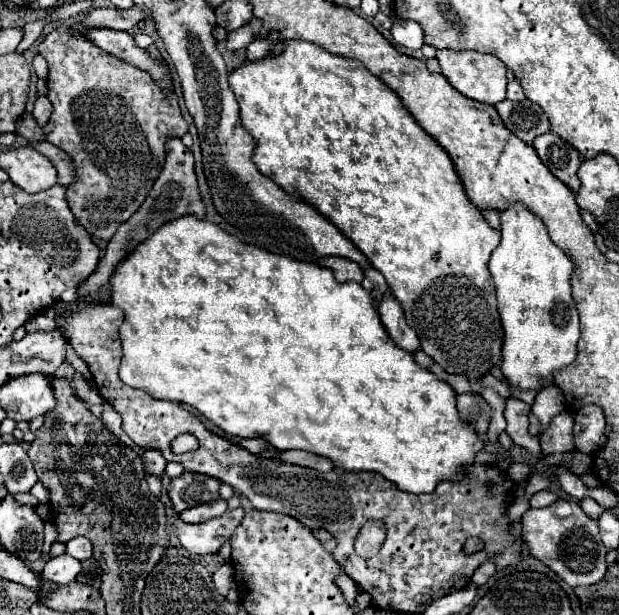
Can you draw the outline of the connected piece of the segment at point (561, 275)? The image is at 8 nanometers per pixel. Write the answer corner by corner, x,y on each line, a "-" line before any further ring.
522,203
508,205
500,211
500,231
502,241
498,249
492,251
488,263
504,327
504,359
500,369
516,389
538,391
552,385
552,371
576,359
580,327
576,303
570,295
574,265
570,257
552,243
542,219

